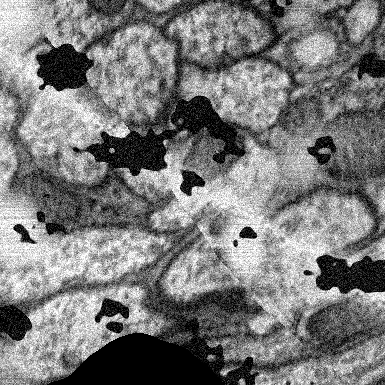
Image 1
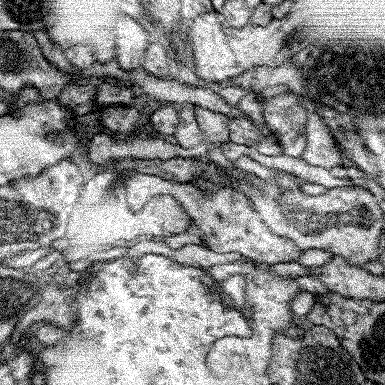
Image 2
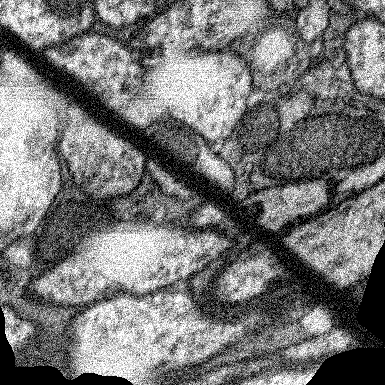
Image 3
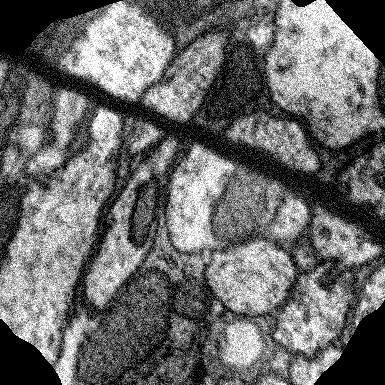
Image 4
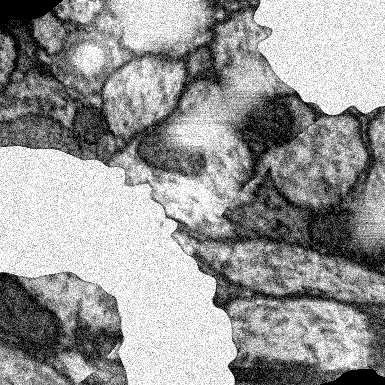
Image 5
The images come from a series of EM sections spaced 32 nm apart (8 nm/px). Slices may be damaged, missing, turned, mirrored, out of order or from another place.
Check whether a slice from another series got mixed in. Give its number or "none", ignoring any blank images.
2

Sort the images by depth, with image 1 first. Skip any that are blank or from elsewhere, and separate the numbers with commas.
1, 5, 3, 4

